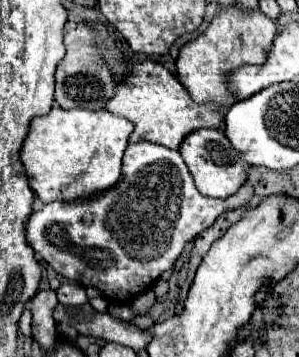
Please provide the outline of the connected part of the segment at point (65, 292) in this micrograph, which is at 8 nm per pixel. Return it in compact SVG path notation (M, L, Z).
M74 282L62 284L56 292L58 292L58 302L64 304L64 306L82 306L82 304L88 302L86 290L80 284L74 284Z

